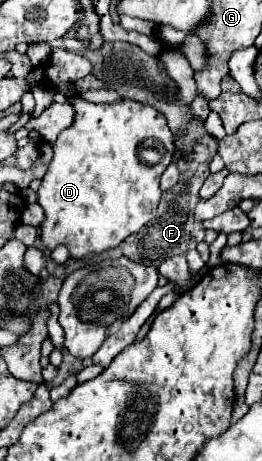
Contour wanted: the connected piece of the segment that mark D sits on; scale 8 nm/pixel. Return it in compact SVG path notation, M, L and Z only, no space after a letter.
M71 94L69 104L75 110L75 122L71 128L63 130L53 144L51 164L37 190L39 204L45 212L41 222L41 242L47 250L63 244L69 256L83 260L103 250L117 248L127 236L141 230L157 214L157 204L161 200L159 178L163 170L173 162L173 132L167 120L149 104L135 100L119 100L115 104L93 104L81 96Z

